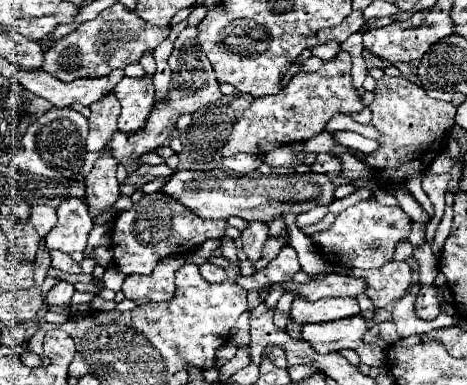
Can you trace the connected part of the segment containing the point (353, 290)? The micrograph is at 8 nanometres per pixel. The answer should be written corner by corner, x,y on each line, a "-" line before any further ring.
329,273
327,277
309,285
287,285
287,289
293,289
311,301
317,301
323,297
357,297
367,291
367,281
353,275

